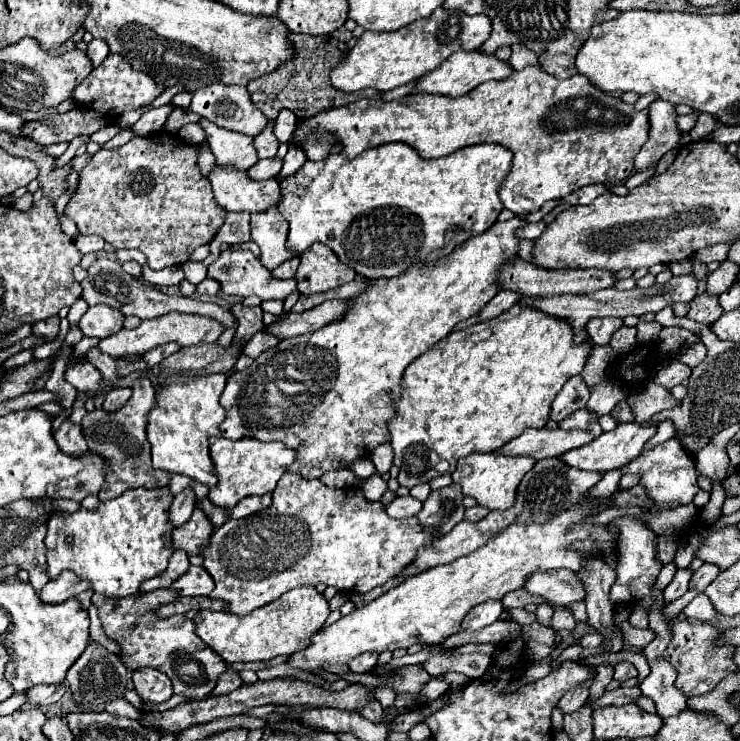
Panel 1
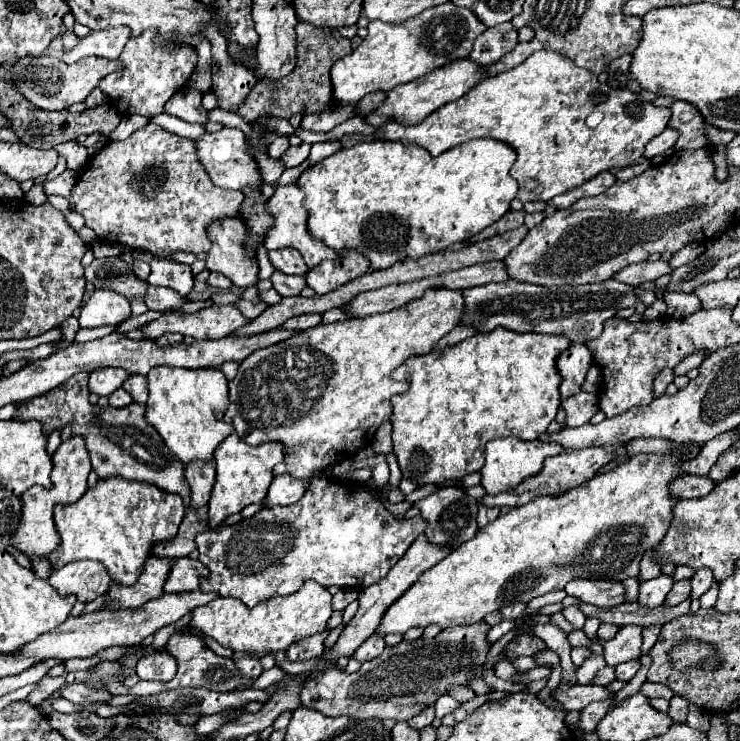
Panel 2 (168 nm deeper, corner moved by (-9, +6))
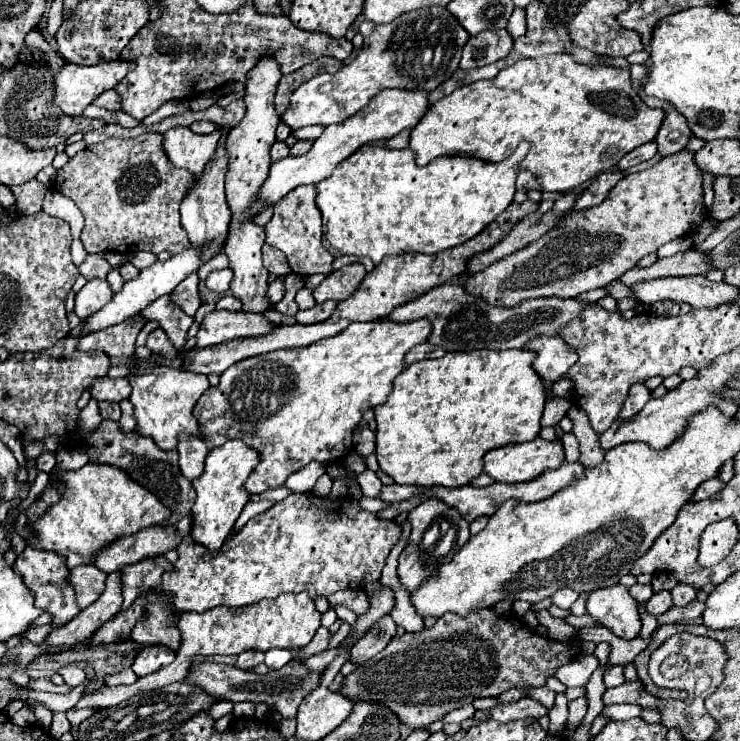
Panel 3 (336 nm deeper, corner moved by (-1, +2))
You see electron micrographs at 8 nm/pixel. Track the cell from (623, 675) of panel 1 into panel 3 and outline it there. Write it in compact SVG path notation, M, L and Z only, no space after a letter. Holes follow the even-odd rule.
M609 666L605 668L603 672L603 682L607 688L615 688L619 684L625 682L625 676L623 676L623 666Z

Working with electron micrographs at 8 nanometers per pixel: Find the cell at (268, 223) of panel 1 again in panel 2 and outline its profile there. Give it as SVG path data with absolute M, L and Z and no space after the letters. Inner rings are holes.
M279 186L275 190L275 194L267 200L267 210L273 216L273 226L267 230L265 234L265 248L267 250L279 250L279 248L295 248L301 252L303 260L309 264L309 268L315 268L319 262L327 260L327 258L337 258L337 252L325 244L321 244L321 240L315 240L307 234L305 228L305 220L307 220L307 212L301 206L303 200L303 192L295 186Z

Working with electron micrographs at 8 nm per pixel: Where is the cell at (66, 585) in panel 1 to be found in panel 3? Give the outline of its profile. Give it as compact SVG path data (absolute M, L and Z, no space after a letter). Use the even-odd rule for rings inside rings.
M81 564L81 568L71 570L69 584L75 588L77 604L81 610L93 604L103 594L105 578L107 574L101 572L99 568L93 568L93 564Z

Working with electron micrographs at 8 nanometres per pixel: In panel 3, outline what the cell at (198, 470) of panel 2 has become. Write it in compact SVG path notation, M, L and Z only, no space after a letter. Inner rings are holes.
M181 432L177 452L179 452L179 466L181 466L183 476L189 480L195 480L197 476L201 476L203 462L205 462L205 456L209 452L207 444L193 434Z

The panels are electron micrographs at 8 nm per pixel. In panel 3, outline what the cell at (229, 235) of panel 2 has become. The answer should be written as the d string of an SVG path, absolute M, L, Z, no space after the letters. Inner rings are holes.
M227 132L221 134L215 156L209 160L205 170L193 178L193 188L185 194L185 198L181 202L183 228L187 230L191 244L197 248L205 248L205 244L209 240L225 240L227 238L225 234L229 232L229 222L231 222L233 214L229 210L227 196L225 196L225 174L227 174L227 166L229 166L225 138L227 138Z

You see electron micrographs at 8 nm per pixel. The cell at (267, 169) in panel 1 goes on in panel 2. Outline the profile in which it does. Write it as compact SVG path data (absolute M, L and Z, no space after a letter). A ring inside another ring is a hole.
M299 144L299 146L291 146L279 160L283 162L285 168L293 168L293 166L299 166L303 160L307 160L309 156L309 150L311 146L309 144Z

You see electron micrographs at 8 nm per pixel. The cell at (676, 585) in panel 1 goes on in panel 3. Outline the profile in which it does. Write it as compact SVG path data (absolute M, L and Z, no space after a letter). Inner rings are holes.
M667 590L653 594L653 598L647 602L647 612L655 616L665 614L669 608L671 608L671 594Z

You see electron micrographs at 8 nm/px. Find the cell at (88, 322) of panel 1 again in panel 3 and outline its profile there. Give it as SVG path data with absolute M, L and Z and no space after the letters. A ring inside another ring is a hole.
M93 278L75 296L75 314L83 320L85 316L91 316L93 312L101 310L111 298L113 298L113 292L109 282Z

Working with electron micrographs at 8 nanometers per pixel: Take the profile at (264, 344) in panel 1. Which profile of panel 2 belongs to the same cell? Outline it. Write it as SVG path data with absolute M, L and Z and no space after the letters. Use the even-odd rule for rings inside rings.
M301 314L301 316L295 316L291 320L287 320L281 328L283 330L295 330L295 332L301 332L301 330L307 330L311 326L317 326L321 322L321 314Z

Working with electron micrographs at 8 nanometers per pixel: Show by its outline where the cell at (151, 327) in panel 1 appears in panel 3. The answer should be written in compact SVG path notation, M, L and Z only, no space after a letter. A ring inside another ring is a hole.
M215 310L205 316L201 330L197 332L197 348L217 346L237 338L255 338L269 334L277 324L269 322L263 314Z

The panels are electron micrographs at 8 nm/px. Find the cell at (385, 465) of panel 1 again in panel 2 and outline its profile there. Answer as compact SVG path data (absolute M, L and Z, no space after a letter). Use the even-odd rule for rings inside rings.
M391 422L381 424L381 428L375 434L375 442L373 442L373 450L377 454L393 454L393 440L391 440Z

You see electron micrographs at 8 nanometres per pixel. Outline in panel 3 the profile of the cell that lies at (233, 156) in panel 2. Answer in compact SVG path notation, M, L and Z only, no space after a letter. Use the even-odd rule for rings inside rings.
M177 126L163 132L163 150L169 162L177 168L187 168L191 174L201 174L203 166L213 158L221 130L199 136L189 128Z

